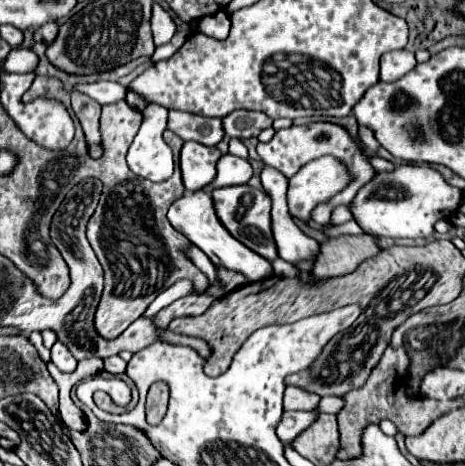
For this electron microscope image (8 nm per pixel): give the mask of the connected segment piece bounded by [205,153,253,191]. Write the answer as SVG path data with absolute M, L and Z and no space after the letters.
M223 155L217 163L217 177L211 185L205 187L205 191L213 191L217 187L229 187L229 185L245 185L253 175L253 169L247 159L235 157L235 155Z

